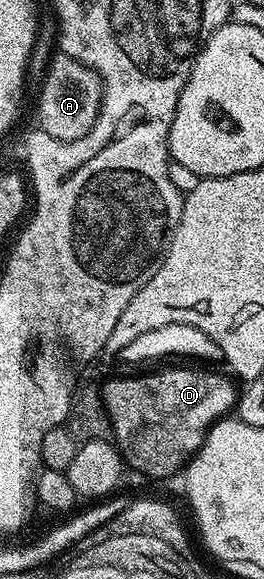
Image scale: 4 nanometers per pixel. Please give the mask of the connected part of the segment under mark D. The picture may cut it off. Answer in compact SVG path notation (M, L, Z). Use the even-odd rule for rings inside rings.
M163 369L144 377L115 377L101 385L104 407L111 420L111 437L126 468L136 469L147 477L171 477L178 469L180 472L203 445L212 425L226 418L230 409L232 412L236 408L237 385L230 376L227 377L207 369Z

